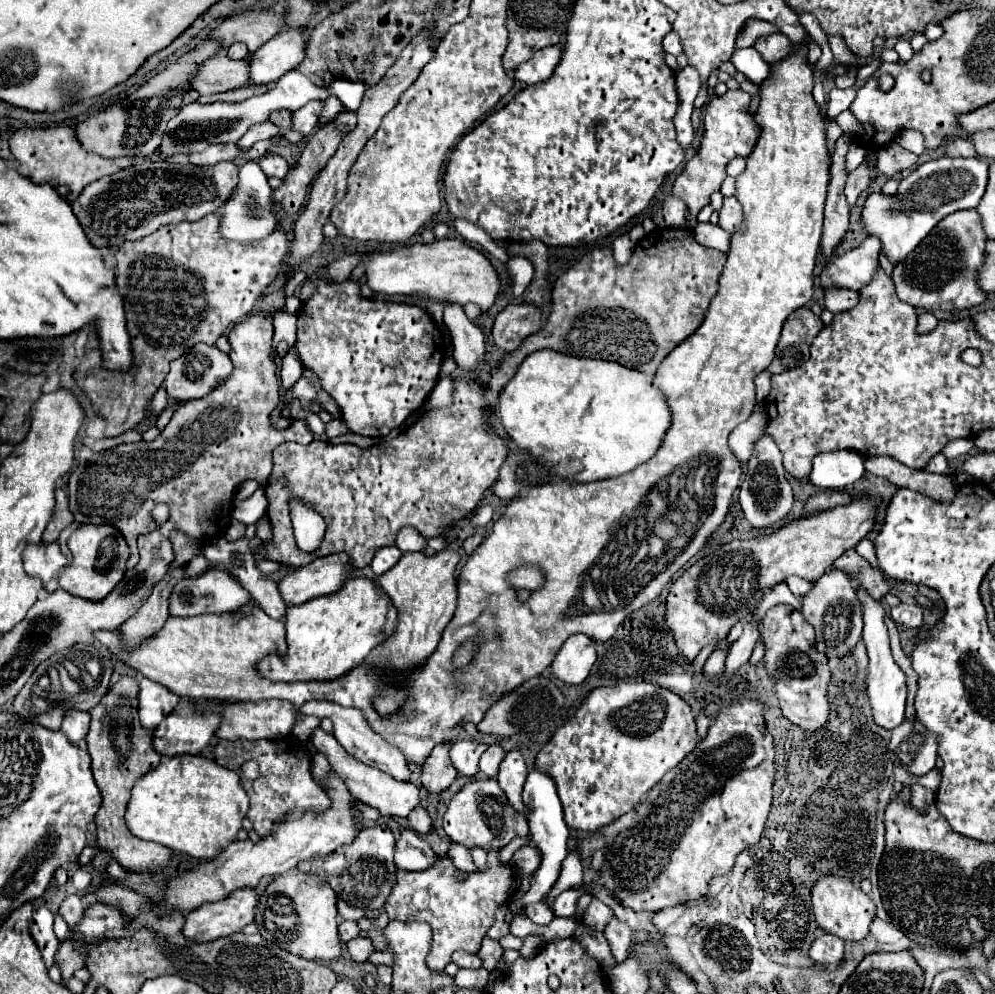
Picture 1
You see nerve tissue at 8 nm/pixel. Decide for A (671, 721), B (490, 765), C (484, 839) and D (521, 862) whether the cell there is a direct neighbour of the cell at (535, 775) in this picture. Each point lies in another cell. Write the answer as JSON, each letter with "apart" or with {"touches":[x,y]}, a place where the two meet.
{"A":{"touches":[557,795]},"B":"apart","C":{"touches":[528,826]},"D":{"touches":[539,865]}}

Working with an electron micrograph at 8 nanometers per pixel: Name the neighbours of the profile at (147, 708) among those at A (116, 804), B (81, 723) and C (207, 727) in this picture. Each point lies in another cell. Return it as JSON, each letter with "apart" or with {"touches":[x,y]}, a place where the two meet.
{"A":{"touches":[138,693]},"B":"apart","C":{"touches":[167,714]}}

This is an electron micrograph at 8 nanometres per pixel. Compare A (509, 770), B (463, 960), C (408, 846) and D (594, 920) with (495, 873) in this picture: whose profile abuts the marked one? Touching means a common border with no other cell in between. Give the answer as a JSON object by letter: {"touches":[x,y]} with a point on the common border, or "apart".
{"A":"apart","B":{"touches":[463,951]},"C":{"touches":[418,870]},"D":"apart"}

